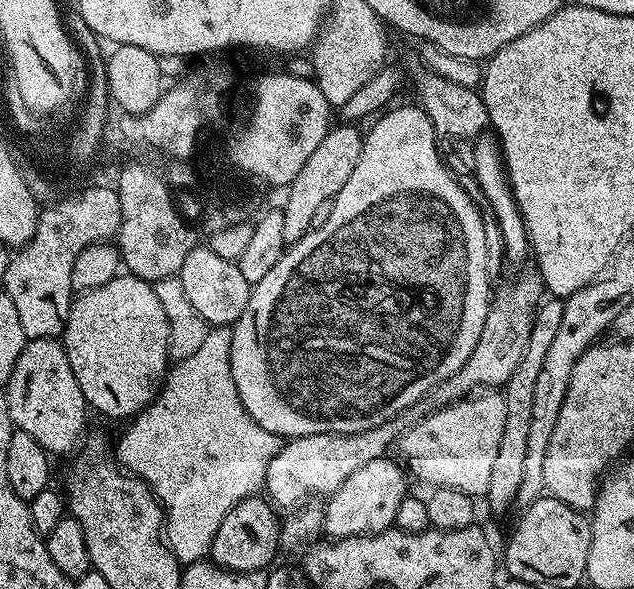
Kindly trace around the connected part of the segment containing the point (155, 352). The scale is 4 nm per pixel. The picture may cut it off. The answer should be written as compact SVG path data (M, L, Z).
M122 272L99 288L78 293L69 308L63 345L71 372L75 372L75 380L79 380L79 388L92 409L94 406L105 418L124 420L140 414L157 397L171 366L169 325L163 304L159 304L154 283L144 282L131 273Z

